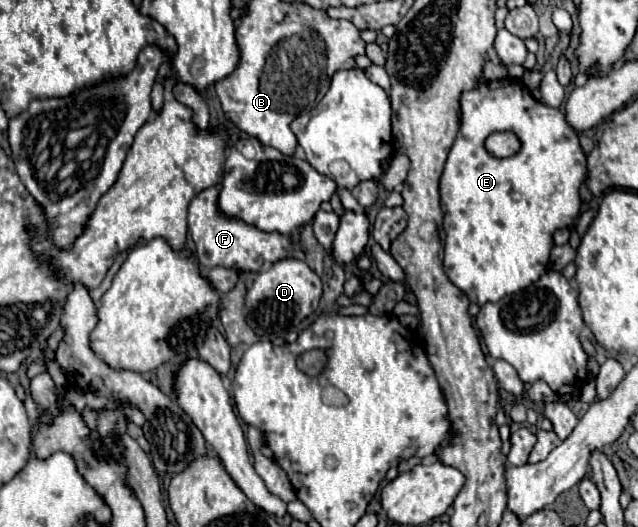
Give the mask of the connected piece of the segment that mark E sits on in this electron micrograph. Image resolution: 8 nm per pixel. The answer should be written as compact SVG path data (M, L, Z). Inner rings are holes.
M507 78L505 80L483 82L477 88L469 90L469 92L463 92L461 94L461 126L459 126L457 138L451 146L451 152L447 156L445 170L443 170L443 176L441 176L441 206L443 206L443 212L445 212L443 228L449 234L445 238L445 272L447 272L449 280L453 280L453 284L457 284L457 288L461 288L469 296L469 300L479 304L479 306L483 306L487 302L497 302L507 294L513 294L521 288L527 288L527 286L535 284L541 278L541 274L547 272L547 268L549 268L549 254L551 254L551 248L553 248L553 232L559 230L559 228L571 226L573 220L579 214L579 206L581 206L579 188L581 188L583 178L585 178L585 152L579 144L577 132L567 124L565 114L559 108L551 108L551 106L535 100L519 82L513 82L513 80L507 80ZM505 130L511 130L511 132L519 134L519 138L523 138L523 148L515 156L495 158L485 150L485 140L487 140L489 134L505 132Z

